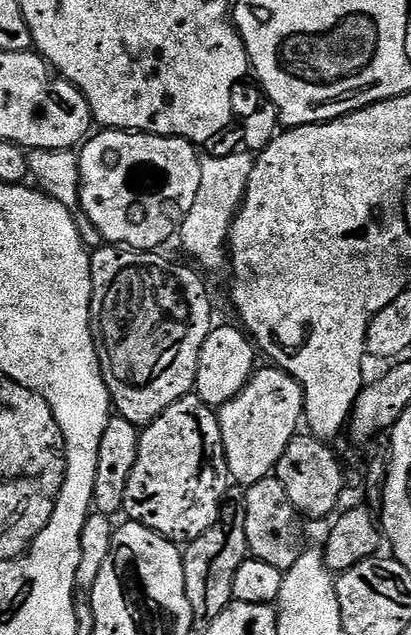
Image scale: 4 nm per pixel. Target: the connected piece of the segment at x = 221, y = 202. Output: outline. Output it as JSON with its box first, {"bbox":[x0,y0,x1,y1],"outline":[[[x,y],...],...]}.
{"bbox":[178,152,254,273],"outline":[[[242,152],[221,157],[204,156],[201,159],[201,180],[200,186],[197,187],[197,196],[189,207],[188,215],[179,225],[178,241],[180,240],[184,249],[211,273],[226,270],[225,246],[230,236],[231,225],[242,205],[249,175],[252,174],[254,156],[248,152]]]}

